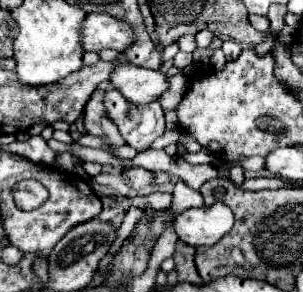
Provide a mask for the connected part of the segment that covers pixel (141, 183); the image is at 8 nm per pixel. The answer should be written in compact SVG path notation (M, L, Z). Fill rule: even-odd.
M135 166L135 168L127 168L127 170L125 170L125 178L133 184L135 190L139 190L139 188L149 186L149 184L153 182L155 174L149 172L149 170L145 170L145 168L137 168L137 166Z

